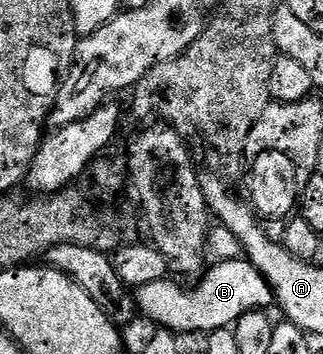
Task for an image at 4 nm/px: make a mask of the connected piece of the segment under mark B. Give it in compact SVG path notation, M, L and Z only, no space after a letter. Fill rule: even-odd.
M246 258L212 263L195 282L195 288L186 288L186 283L175 278L149 282L149 286L134 289L135 307L168 332L210 334L219 328L231 328L247 312L267 310L273 304L267 279Z

